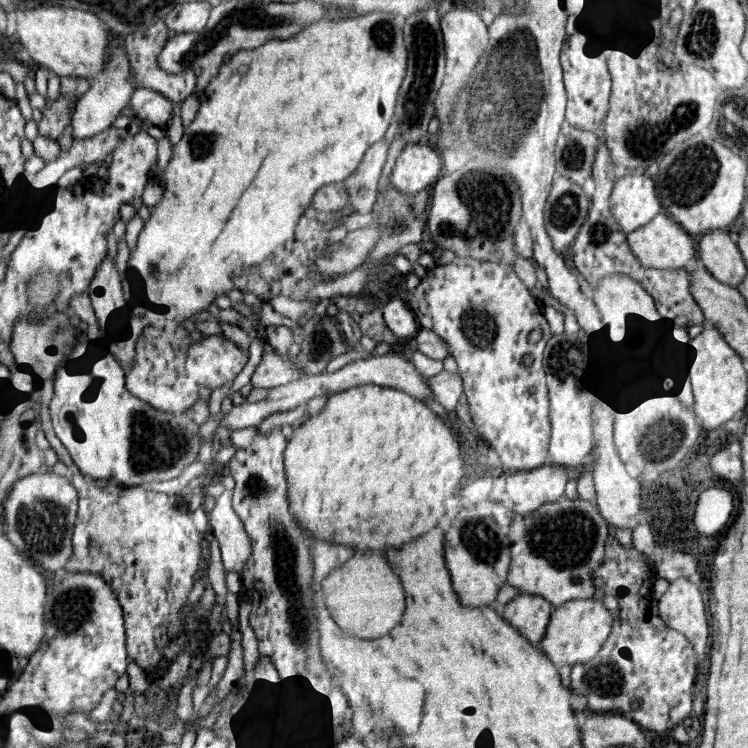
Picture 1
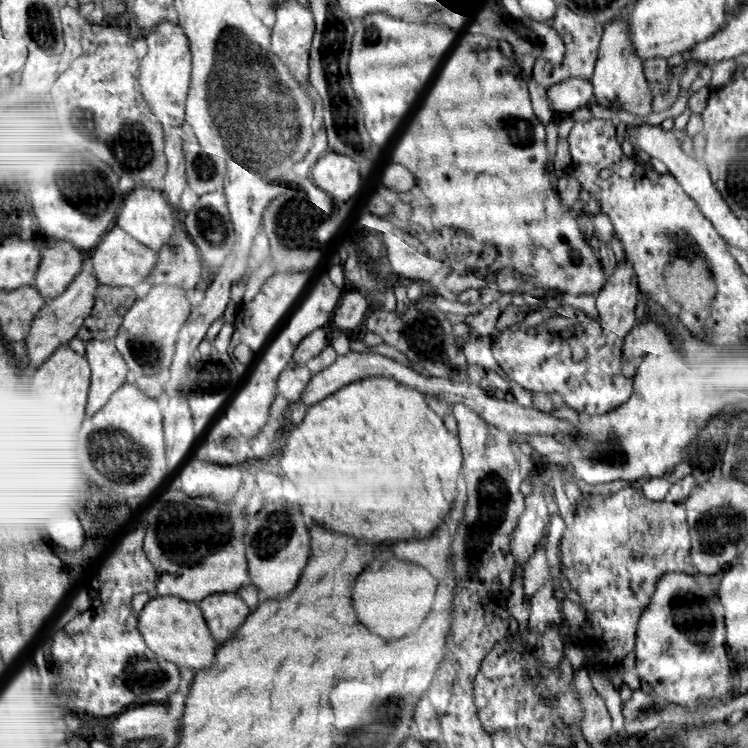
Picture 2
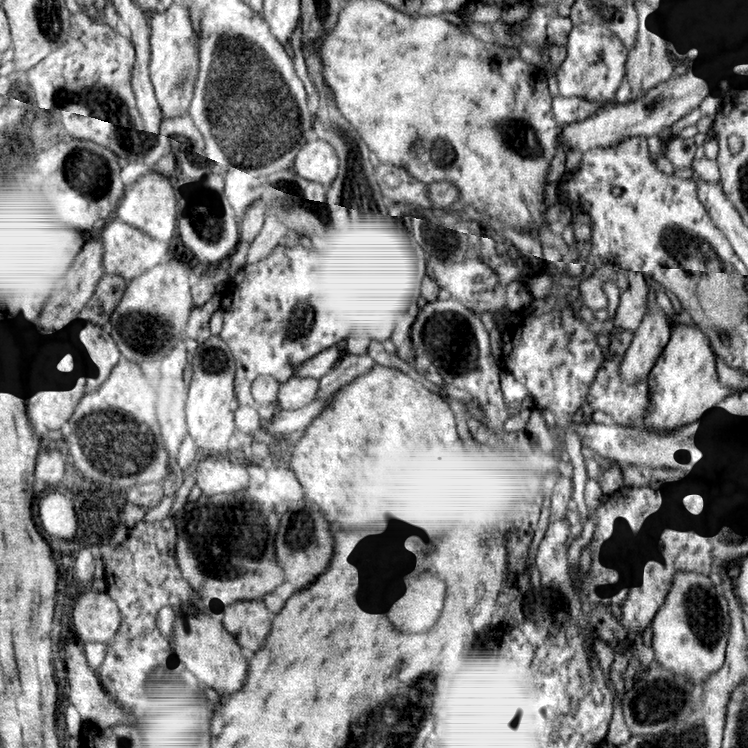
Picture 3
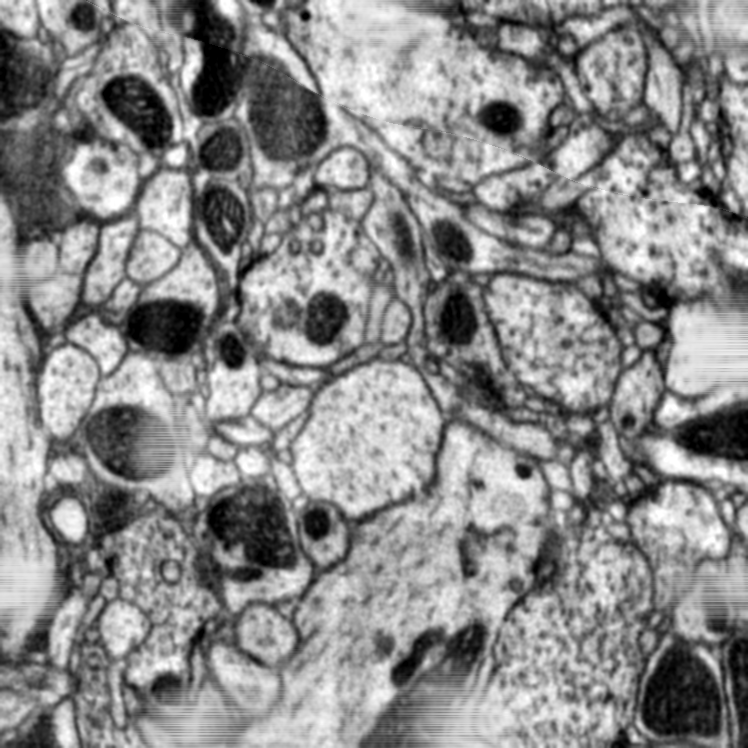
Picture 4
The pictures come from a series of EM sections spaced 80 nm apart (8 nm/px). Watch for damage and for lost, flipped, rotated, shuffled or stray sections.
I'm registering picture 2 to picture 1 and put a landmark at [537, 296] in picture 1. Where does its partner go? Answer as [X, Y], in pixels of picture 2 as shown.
[237, 312]

